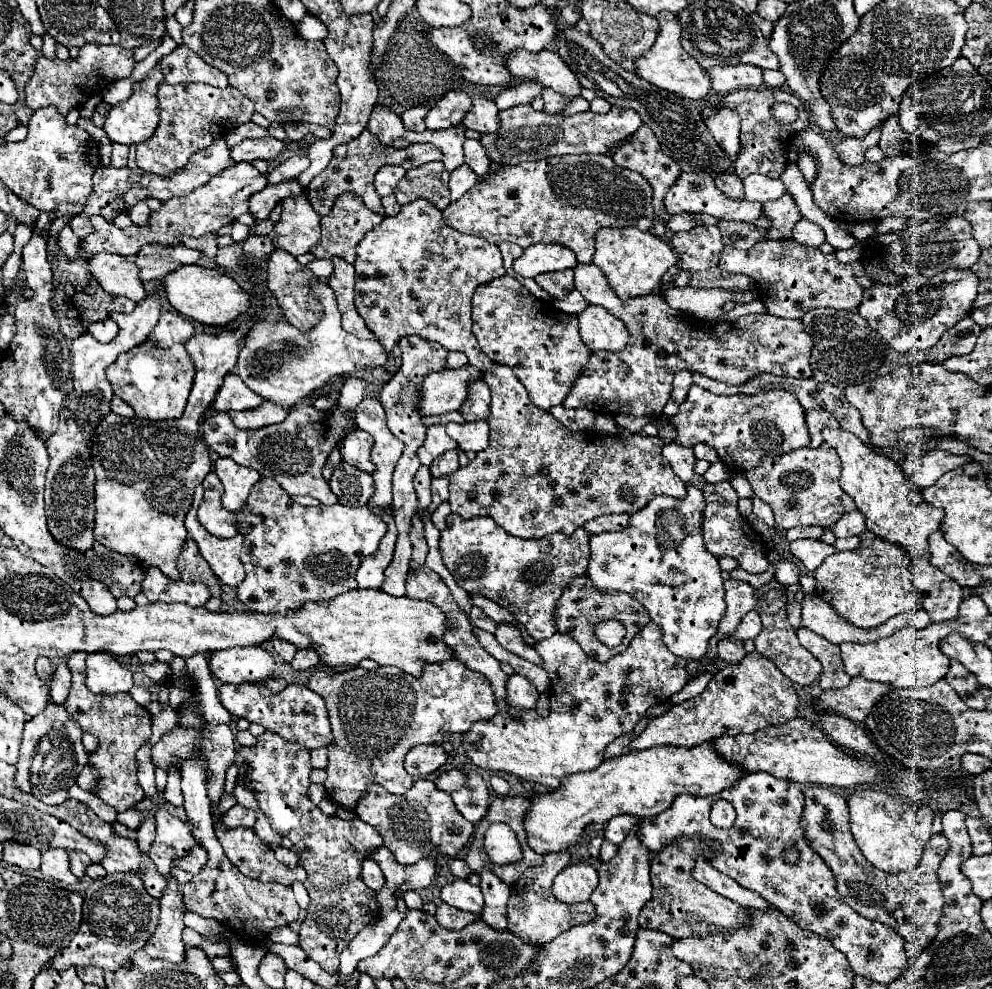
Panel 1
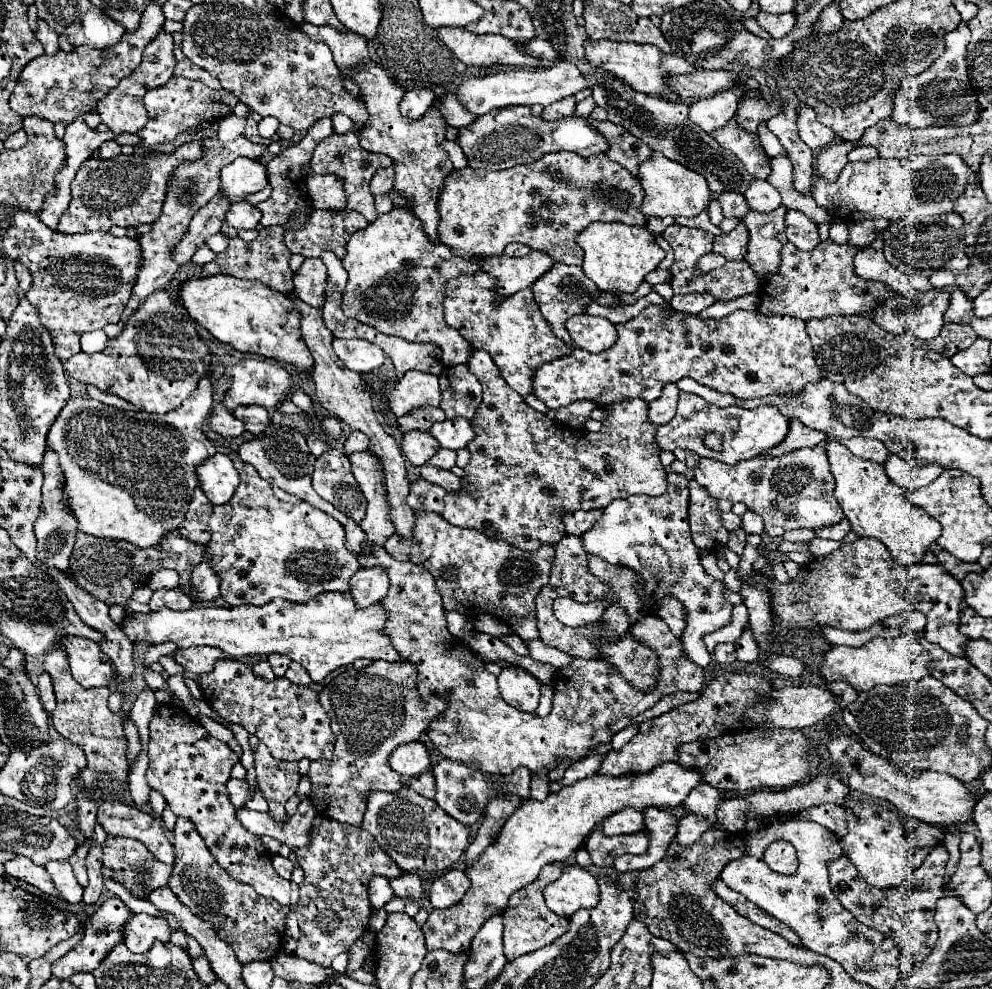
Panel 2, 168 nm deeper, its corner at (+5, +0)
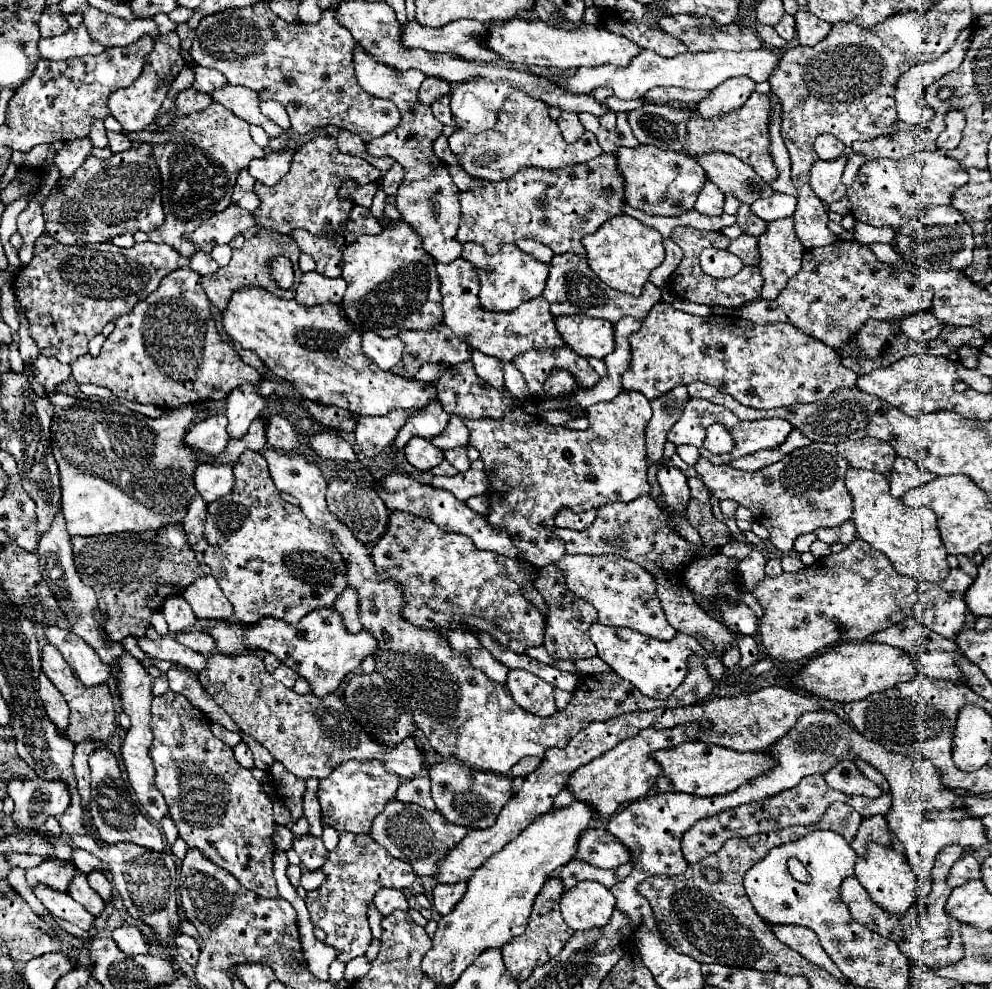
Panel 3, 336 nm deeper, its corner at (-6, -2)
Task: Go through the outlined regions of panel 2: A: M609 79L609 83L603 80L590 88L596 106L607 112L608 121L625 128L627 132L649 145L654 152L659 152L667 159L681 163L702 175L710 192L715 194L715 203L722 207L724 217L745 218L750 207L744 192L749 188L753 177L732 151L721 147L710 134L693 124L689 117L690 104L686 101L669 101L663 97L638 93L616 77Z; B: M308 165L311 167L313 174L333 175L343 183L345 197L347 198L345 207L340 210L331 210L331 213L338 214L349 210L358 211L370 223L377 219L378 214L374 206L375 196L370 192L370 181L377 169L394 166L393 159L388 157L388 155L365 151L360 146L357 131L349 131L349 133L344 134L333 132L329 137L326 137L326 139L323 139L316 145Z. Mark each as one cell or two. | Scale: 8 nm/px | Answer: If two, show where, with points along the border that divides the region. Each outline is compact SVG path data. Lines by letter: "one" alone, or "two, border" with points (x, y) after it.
A: two, border (743, 193), (723, 190), (715, 195)
B: one

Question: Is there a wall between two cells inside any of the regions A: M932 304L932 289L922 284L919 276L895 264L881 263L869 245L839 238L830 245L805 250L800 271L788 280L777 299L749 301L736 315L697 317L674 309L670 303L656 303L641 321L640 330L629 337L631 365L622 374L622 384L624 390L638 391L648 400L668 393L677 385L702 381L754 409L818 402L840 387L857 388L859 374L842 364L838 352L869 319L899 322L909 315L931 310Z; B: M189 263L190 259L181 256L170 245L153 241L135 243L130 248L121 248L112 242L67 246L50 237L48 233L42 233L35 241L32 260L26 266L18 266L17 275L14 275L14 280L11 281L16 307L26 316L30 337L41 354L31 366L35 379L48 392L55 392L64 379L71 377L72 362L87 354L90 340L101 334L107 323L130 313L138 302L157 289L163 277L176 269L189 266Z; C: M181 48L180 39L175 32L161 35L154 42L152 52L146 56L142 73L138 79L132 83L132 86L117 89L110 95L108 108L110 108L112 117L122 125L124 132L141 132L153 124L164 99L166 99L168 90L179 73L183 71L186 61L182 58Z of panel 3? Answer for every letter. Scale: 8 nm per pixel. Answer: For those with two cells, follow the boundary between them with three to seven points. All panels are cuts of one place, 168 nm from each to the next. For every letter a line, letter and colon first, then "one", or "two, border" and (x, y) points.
A: two, border (737, 314), (755, 324), (788, 322), (837, 352)
B: two, border (41, 356), (52, 356), (63, 363), (70, 364)
C: one

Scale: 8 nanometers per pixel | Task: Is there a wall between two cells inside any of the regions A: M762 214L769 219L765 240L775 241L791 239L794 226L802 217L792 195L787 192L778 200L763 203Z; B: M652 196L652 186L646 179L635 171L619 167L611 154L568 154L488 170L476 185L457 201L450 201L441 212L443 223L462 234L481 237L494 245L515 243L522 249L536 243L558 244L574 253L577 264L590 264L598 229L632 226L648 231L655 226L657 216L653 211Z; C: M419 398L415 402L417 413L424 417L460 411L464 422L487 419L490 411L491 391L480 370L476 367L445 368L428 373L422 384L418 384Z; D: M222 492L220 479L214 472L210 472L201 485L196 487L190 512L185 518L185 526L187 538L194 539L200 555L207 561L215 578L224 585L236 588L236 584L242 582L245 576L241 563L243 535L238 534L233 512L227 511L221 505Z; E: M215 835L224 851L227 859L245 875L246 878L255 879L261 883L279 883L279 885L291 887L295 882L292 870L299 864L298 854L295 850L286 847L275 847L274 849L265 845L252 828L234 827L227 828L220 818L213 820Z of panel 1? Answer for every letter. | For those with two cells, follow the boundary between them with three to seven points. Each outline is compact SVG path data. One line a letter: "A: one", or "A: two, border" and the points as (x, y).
A: one
B: one
C: two, border (482, 379), (471, 379), (466, 384), (466, 396), (458, 410)
D: two, border (201, 484), (202, 498), (196, 509), (197, 521), (214, 536), (228, 538), (237, 534)
E: two, border (273, 849), (275, 857), (291, 870)

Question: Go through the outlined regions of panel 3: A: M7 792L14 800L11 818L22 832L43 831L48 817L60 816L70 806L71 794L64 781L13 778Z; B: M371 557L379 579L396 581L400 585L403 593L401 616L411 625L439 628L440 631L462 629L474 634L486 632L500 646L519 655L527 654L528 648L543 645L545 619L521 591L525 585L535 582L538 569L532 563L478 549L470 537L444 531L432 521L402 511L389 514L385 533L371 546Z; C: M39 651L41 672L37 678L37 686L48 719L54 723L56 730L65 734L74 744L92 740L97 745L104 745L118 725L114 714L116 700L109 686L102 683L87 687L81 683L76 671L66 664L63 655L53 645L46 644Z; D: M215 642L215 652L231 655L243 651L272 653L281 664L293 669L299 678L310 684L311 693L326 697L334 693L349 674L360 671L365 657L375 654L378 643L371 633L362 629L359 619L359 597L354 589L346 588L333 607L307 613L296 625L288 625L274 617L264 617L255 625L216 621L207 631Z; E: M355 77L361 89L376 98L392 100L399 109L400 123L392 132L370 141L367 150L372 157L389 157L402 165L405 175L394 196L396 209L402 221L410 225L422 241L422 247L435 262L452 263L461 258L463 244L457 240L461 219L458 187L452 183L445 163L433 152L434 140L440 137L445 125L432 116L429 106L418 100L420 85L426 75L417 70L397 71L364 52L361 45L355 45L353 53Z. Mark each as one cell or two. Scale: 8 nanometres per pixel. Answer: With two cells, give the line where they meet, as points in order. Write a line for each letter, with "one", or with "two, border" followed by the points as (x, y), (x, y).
A: one
B: one
C: two, border (40, 672), (53, 684), (67, 705), (68, 723), (65, 733)
D: two, border (332, 608), (338, 613), (342, 624), (350, 632), (357, 633), (363, 630)
E: one

